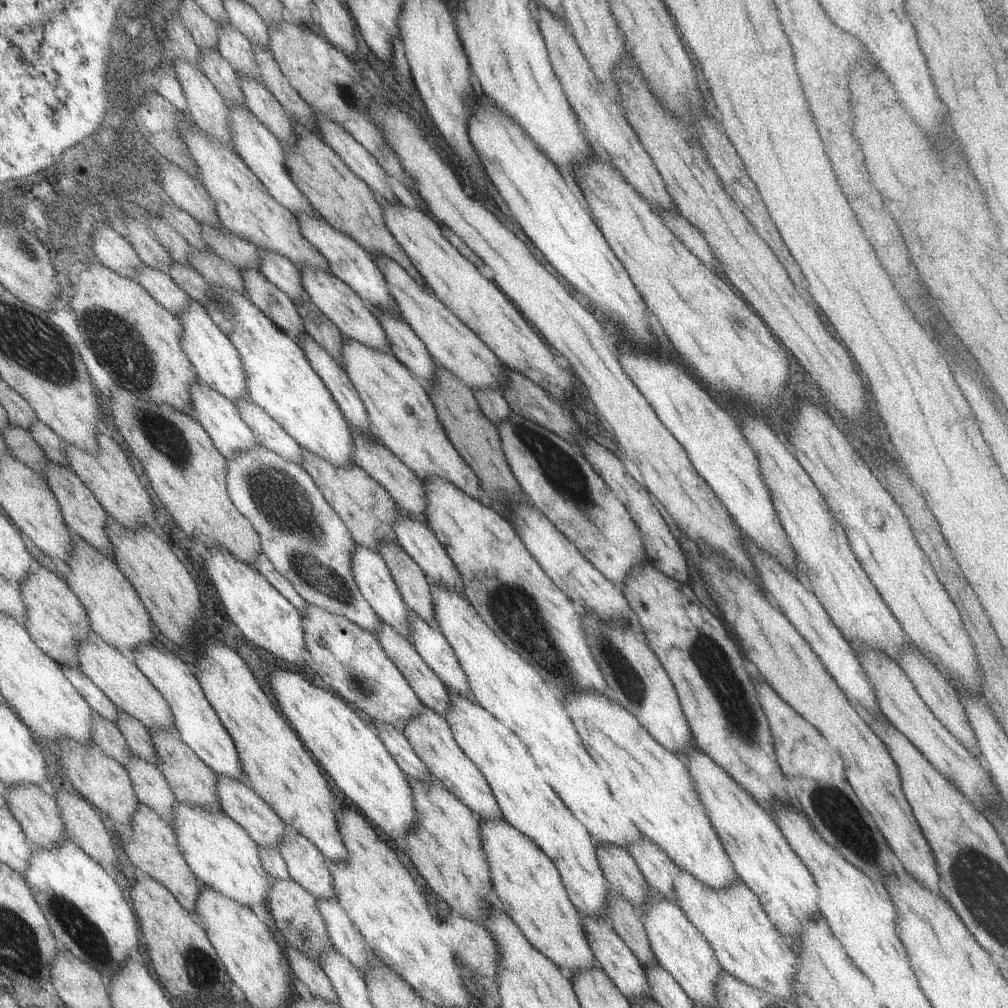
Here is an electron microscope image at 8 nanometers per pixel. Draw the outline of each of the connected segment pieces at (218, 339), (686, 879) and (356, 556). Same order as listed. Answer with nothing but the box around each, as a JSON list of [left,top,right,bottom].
[[179,299,247,404],[674,869,794,998],[351,545,411,642]]

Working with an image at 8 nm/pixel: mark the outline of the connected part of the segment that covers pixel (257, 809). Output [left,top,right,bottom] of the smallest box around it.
[215,774,286,847]

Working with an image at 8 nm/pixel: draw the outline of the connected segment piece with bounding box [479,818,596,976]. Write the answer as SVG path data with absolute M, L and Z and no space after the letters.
M503 818L482 819L479 831L491 887L528 942L553 963L564 967L568 976L596 964L583 932L583 918L569 899L552 859Z

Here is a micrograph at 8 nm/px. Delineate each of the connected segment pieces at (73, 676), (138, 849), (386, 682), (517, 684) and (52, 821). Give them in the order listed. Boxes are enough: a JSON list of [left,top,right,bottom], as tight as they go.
[[60,665,115,723],[120,804,201,912],[301,602,421,729],[431,584,641,849],[5,785,67,849]]

